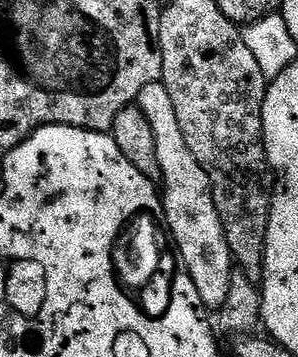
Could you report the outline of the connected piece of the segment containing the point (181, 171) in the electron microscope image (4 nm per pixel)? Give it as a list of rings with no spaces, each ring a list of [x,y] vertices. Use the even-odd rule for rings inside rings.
[[[161,82],[145,86],[139,95],[137,107],[149,118],[149,126],[153,126],[153,138],[157,141],[157,162],[163,175],[161,199],[167,225],[169,230],[173,230],[173,238],[177,238],[181,258],[185,258],[185,266],[193,278],[193,286],[197,286],[203,308],[218,310],[229,295],[233,261],[223,223],[213,202],[211,183],[201,162],[197,162],[193,150],[189,150],[185,134],[181,134],[181,122],[177,122],[177,110],[173,110],[173,98],[169,98],[169,90],[165,90]]]

